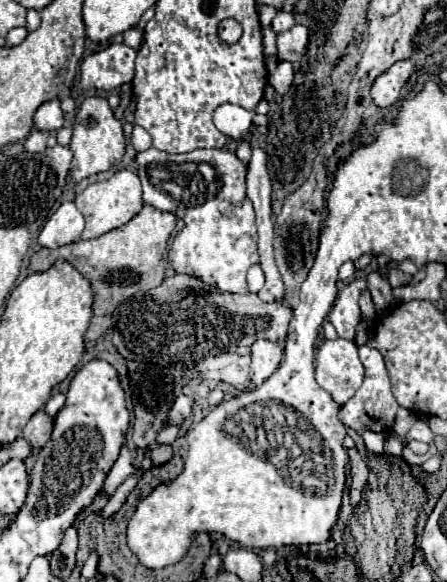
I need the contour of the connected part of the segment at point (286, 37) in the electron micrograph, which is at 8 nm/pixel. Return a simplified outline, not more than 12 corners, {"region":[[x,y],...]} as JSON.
{"region":[[305,25],[277,35],[279,61],[299,61],[309,31]]}

